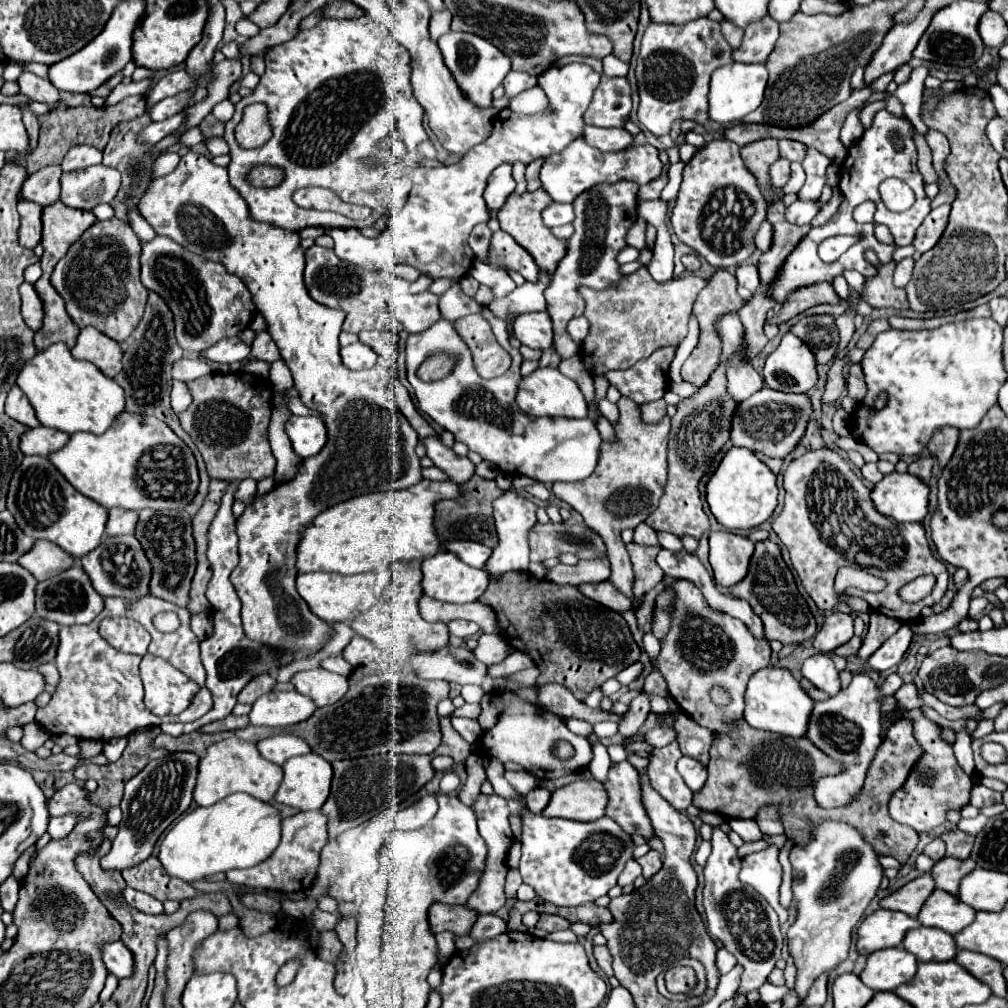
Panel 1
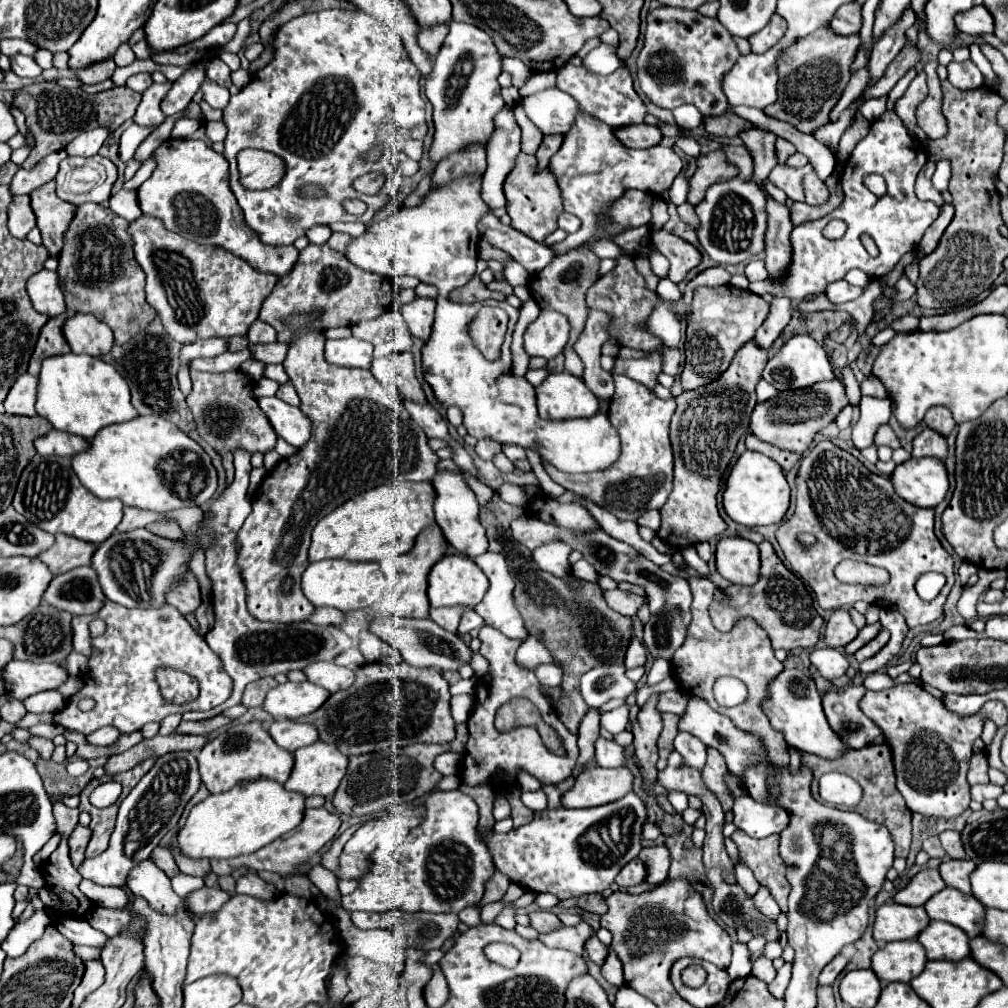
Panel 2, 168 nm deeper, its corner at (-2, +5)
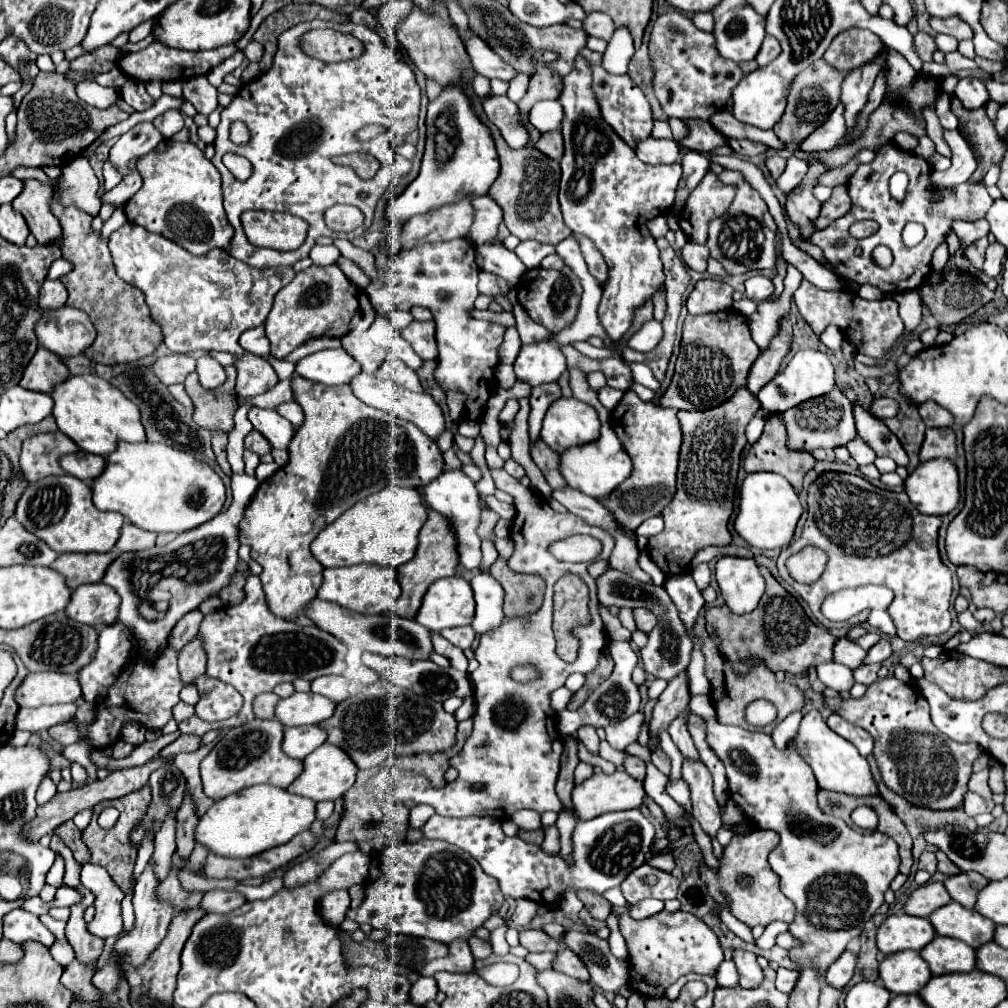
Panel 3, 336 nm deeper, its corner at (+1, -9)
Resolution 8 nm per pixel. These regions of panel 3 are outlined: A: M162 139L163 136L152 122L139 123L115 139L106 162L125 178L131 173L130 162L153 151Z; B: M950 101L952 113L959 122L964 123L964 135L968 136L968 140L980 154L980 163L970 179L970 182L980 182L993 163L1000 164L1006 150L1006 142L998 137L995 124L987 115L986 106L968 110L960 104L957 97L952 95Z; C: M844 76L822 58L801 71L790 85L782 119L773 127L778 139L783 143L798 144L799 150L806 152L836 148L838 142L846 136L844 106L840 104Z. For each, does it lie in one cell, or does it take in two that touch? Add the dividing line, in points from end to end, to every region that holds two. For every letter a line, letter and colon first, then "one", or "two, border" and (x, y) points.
A: one
B: one
C: two, border (839, 104), (817, 128), (797, 143)

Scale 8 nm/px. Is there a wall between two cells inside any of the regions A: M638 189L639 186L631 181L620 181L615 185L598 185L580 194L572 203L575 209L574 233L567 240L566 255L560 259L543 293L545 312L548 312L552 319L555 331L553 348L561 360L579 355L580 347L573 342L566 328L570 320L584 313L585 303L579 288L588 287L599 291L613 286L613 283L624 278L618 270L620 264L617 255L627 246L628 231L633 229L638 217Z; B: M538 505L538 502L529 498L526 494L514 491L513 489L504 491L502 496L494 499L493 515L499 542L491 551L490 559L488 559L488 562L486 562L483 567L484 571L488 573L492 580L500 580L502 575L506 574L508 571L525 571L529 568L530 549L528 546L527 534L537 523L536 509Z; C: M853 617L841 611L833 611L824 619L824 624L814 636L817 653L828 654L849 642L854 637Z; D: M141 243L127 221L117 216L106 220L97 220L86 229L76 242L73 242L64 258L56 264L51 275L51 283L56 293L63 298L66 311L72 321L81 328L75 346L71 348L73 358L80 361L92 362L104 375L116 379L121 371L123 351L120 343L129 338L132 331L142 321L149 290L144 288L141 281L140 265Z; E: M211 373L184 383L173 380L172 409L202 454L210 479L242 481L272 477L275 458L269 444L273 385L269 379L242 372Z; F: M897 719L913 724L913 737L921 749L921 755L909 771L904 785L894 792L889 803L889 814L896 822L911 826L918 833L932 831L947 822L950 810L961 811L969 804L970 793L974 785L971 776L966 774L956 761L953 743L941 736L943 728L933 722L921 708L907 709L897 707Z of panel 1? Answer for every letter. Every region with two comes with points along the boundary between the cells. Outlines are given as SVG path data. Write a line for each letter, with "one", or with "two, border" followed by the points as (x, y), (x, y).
A: one
B: one
C: one
D: two, border (81, 329), (86, 325), (94, 325), (119, 343)
E: two, border (187, 383), (191, 401), (185, 409), (178, 413)
F: one

